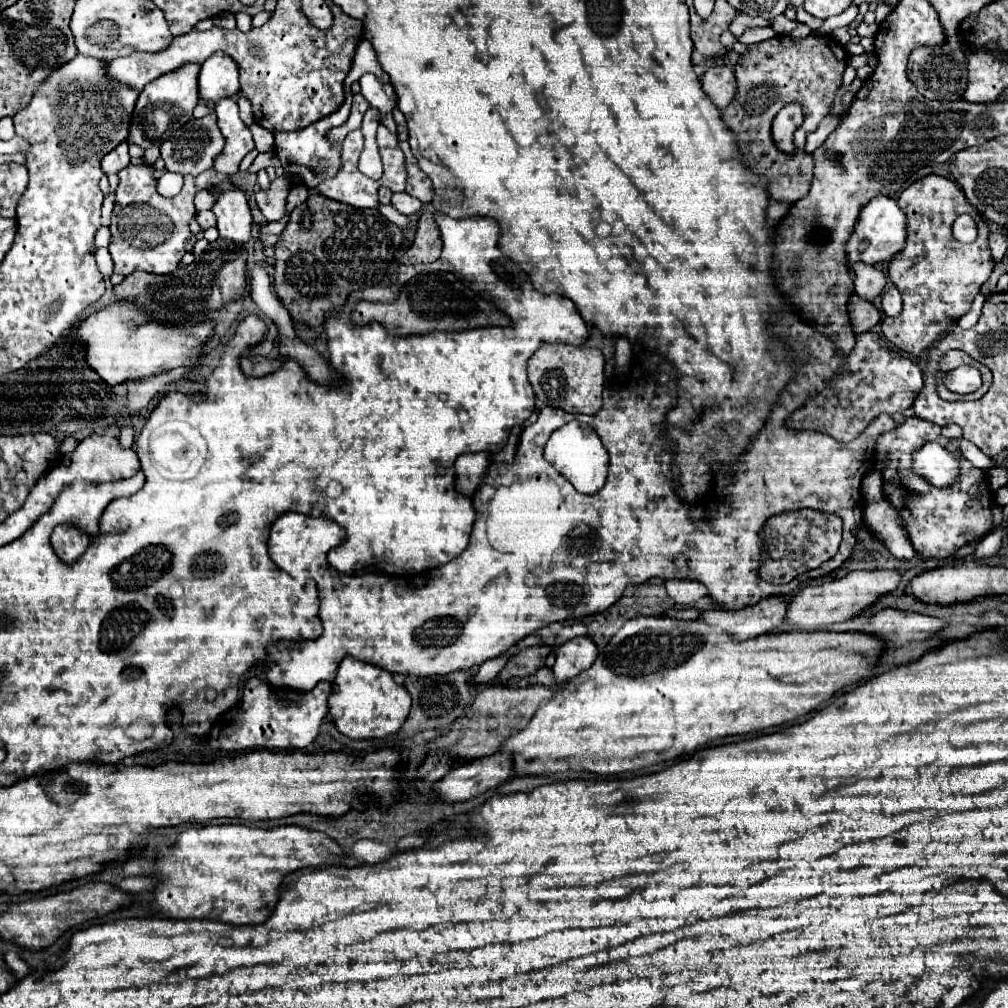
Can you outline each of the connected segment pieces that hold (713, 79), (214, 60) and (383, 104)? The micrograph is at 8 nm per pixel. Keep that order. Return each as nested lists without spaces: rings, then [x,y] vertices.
[[[730,66],[708,68],[706,74],[702,76],[702,88],[708,94],[708,98],[716,102],[720,110],[724,110],[728,102],[732,102],[732,98],[736,96],[734,70]]]
[[[222,52],[212,54],[200,70],[198,76],[200,98],[216,104],[222,98],[232,98],[238,94],[238,66],[234,60]]]
[[[364,74],[360,78],[360,88],[362,88],[362,96],[370,104],[370,108],[376,108],[380,112],[380,122],[388,130],[392,130],[392,134],[396,134],[396,122],[390,114],[392,108],[396,106],[394,88],[390,84],[380,82],[374,74]]]

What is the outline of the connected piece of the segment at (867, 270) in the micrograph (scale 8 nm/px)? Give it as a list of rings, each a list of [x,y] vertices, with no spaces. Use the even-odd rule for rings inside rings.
[[[856,262],[850,268],[854,270],[854,288],[856,294],[860,294],[860,298],[874,300],[876,296],[882,294],[886,286],[886,276],[882,270],[864,262]]]

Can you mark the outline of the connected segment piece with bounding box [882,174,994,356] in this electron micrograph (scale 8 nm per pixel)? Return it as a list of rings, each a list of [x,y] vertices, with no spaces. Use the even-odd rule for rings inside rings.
[[[928,174],[920,180],[916,180],[900,194],[898,206],[906,212],[906,218],[908,218],[908,242],[906,242],[904,250],[896,258],[890,260],[888,274],[890,274],[890,280],[894,282],[894,286],[902,292],[904,310],[894,318],[884,318],[882,332],[900,350],[914,354],[914,356],[922,356],[928,348],[932,348],[946,334],[946,330],[950,330],[956,324],[956,320],[962,314],[966,314],[970,310],[972,300],[980,294],[980,286],[990,278],[992,268],[994,268],[994,262],[992,262],[992,256],[988,250],[990,230],[988,230],[986,220],[976,212],[976,208],[972,208],[966,202],[960,186],[946,176]],[[960,214],[974,216],[974,220],[978,224],[978,238],[972,244],[962,244],[962,242],[954,240],[954,236],[952,236],[952,222]]]

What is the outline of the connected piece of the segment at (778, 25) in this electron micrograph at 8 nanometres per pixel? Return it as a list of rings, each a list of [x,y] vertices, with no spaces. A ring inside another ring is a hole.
[[[784,14],[776,16],[770,20],[772,28],[778,35],[788,35],[792,30],[798,27],[797,20],[789,20]]]

